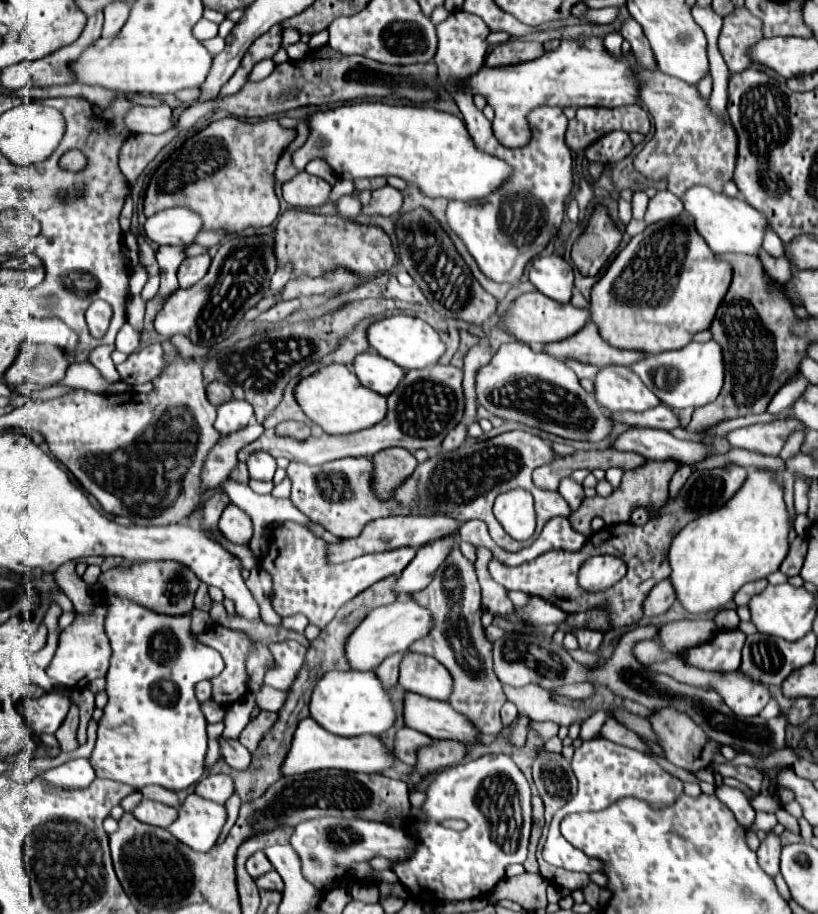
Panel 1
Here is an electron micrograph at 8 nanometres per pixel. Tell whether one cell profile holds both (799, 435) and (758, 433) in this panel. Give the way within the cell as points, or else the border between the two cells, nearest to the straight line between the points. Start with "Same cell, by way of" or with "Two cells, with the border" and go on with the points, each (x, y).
Two cells, with the border (779, 456), (781, 450), (783, 449), (783, 446), (785, 445), (786, 439), (788, 438), (788, 435), (792, 433), (792, 431), (804, 429)

